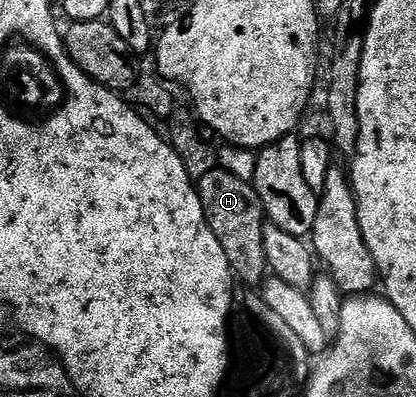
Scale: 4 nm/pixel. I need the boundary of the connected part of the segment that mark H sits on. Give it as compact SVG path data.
M220 166L212 168L203 178L196 181L197 193L203 206L203 214L227 254L227 262L234 277L245 286L257 286L266 279L269 272L267 250L263 250L263 230L267 223L265 211L259 202L259 194L252 183L243 178L235 178Z

